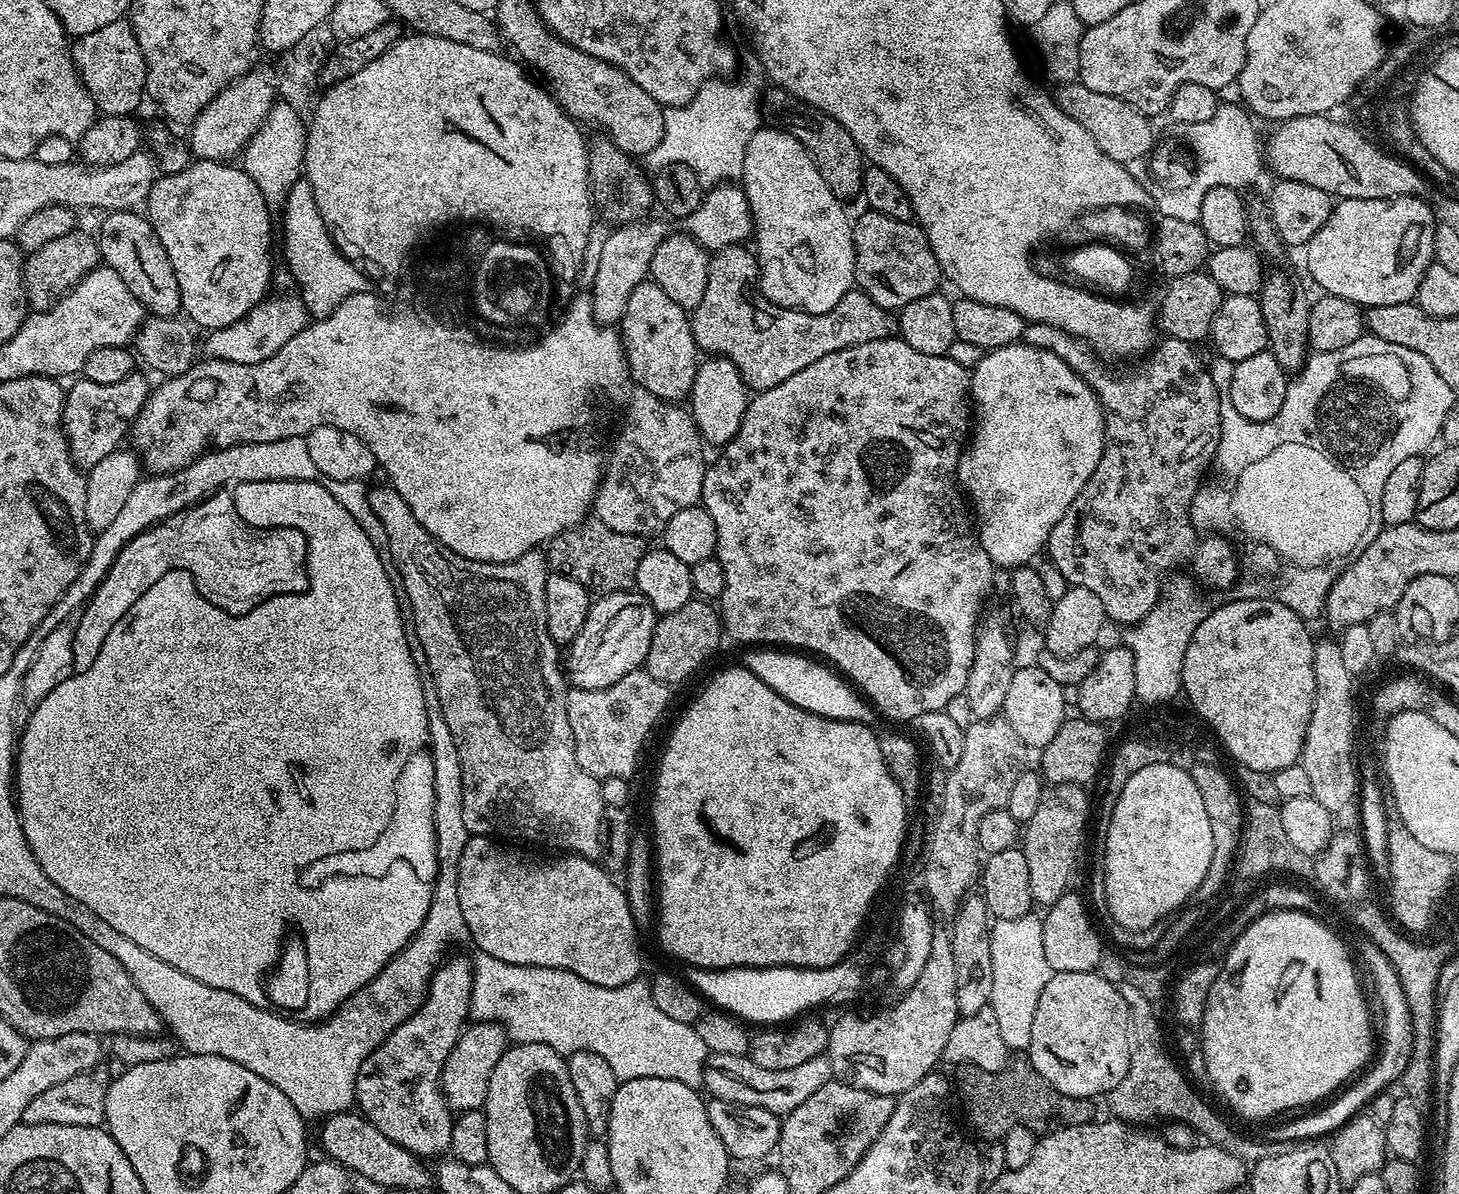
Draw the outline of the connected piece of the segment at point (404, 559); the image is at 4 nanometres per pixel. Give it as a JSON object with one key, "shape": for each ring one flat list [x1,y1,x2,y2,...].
{"shape":[[391,486,384,488,368,488,368,501,374,514,386,529,386,542,390,542,390,564,398,574,402,574,402,586,406,586,406,594,410,597,412,618,410,628,422,642,422,654,426,654,426,662,430,662,430,674,434,678,434,686,438,690,438,706,442,710,442,718,446,718,446,726,450,726,450,738,454,738,454,746,458,746,458,762,462,762,462,822,466,822,466,830,474,836,491,834,504,842,525,840,528,844,541,844,544,848,557,848,557,853,581,856,587,860,599,861,600,834,604,826,604,809,600,793,600,781,595,776,586,774,582,766,578,766,578,754,574,746,574,734,570,730,570,718,566,714,566,702,569,689,566,687,566,676,562,671,562,652,550,638,546,630,546,582,550,575,550,564,543,551,533,550,522,554,522,558,510,562,482,562,467,560,454,550,442,546,414,518,410,506,396,493]]}

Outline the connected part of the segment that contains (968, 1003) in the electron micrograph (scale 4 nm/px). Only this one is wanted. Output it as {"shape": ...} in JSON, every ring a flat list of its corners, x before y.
{"shape":[[965,896,951,921,950,935,954,950,954,990,958,996,959,1015,978,1014,978,1010,991,1005,994,990,994,969,990,959,990,917,983,896]]}

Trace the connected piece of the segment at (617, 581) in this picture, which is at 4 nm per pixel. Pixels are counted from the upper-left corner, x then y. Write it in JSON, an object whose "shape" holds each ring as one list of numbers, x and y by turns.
{"shape":[[585,519,575,528,567,528,550,541,550,564,557,573,582,582,593,593,626,591,636,583,638,562,642,562,646,551,646,540,634,534,618,534,600,520]]}

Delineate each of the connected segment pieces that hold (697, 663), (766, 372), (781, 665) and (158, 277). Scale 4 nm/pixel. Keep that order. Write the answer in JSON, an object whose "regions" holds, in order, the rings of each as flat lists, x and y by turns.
{"regions":[[[690,602,686,607,680,608,676,612,665,612,657,619,656,629,650,641,649,653,646,654,642,667,643,671,650,674,650,678,669,686,680,686,684,684,683,680,690,679,711,658,712,651,716,648,716,639,722,636,722,624,717,613,713,609,712,613,707,607,711,608,704,602]],[[735,244,720,249,711,257,706,294,702,296,702,302,698,302,698,306,691,309,690,319,697,349,708,356,724,356,730,362,734,362,749,389,764,392,768,388,778,386,778,382,786,382,790,374,806,370,810,362,818,362,818,358,834,354,834,350,842,350,862,342,885,340,897,335,897,317,889,309,874,302,874,298,867,296,863,290,851,290,832,310,817,316,772,304,758,287,757,257,751,251,748,253,746,249,744,244]],[[762,648,747,652,750,653,742,660,743,665,792,705,822,717,830,717,832,720,875,725,876,716,878,717,875,707,839,673,836,673,825,663,821,661,818,663,814,661,817,659,788,650]],[[125,210,108,212,105,217,100,224,100,232,98,231,103,263,116,271,118,278,126,282,130,294,134,294,134,298,138,298,138,302,151,315,175,317,182,308,178,278,174,274,174,266,170,266,166,246,162,246,147,215,136,210]]]}

